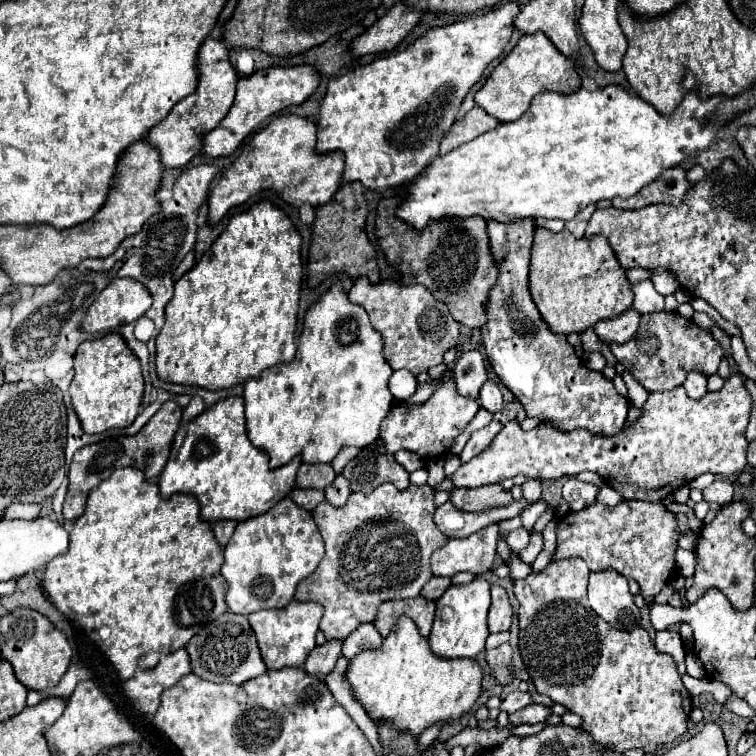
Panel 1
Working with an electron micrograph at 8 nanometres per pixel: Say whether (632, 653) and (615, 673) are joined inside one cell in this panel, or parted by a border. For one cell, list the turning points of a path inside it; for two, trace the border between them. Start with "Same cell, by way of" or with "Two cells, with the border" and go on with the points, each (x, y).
Same cell, by way of (622, 664)

